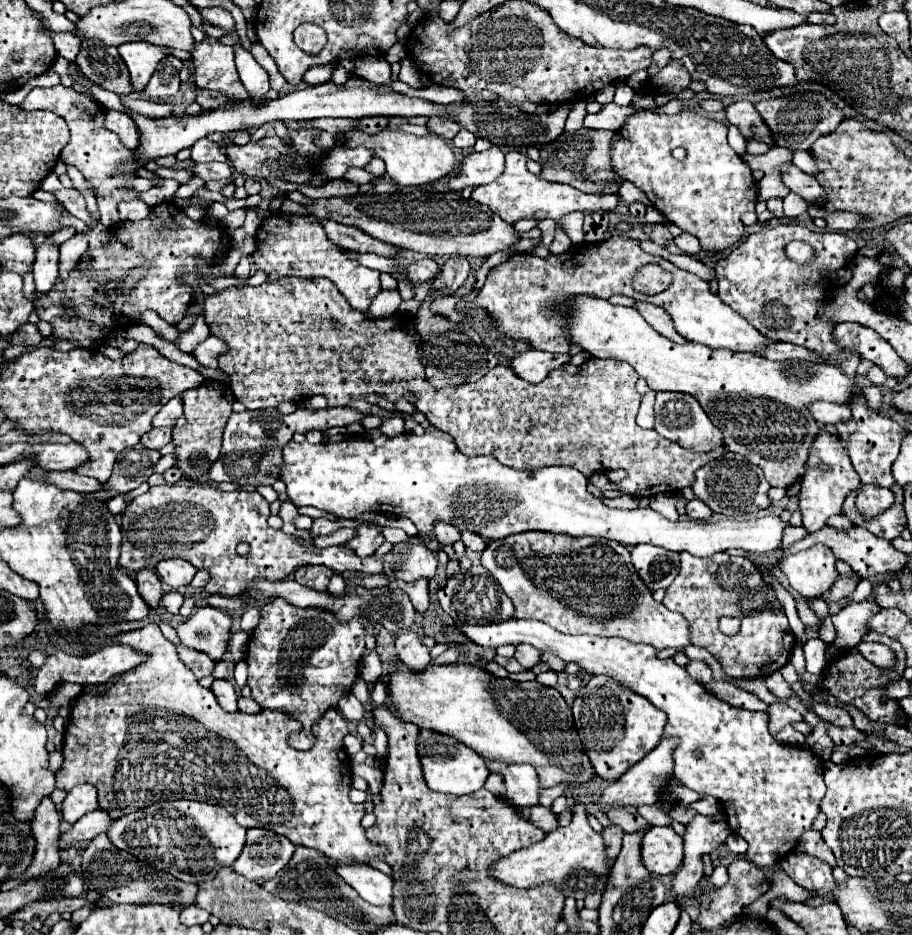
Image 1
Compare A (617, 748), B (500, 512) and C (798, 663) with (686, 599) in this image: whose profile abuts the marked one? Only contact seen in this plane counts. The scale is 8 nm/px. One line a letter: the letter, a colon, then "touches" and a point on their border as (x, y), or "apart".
A: apart
B: touches (701, 556)
C: touches (791, 653)

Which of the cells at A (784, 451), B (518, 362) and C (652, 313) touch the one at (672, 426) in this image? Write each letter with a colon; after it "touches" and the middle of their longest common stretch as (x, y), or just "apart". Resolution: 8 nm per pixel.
A: touches (702, 409)
B: apart
C: apart

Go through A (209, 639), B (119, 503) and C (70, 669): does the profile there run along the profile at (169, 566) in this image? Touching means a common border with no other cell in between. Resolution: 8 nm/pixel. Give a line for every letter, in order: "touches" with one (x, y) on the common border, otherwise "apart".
A: apart
B: apart
C: apart

